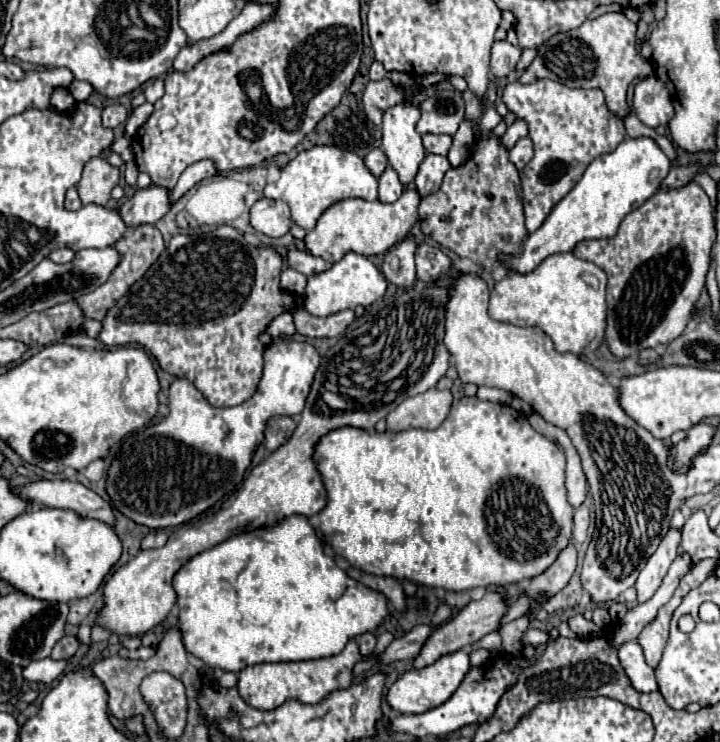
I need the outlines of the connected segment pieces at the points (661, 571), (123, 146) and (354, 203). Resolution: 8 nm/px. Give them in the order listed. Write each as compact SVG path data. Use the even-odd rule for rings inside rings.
M670 528L662 536L658 550L648 558L644 570L638 574L638 580L636 580L638 602L646 602L658 590L662 578L666 576L670 564L676 558L676 550L680 546L680 540L682 540L682 530L678 530L678 528Z
M126 136L114 140L114 142L110 144L110 148L104 150L104 154L108 154L108 152L116 152L116 154L120 154L120 158L122 158L124 162L128 162L128 160L134 158L134 154L130 152L130 138L126 138Z
M406 188L404 194L392 204L384 204L380 200L368 202L362 198L340 200L320 216L316 228L310 232L310 238L306 234L306 248L310 250L310 254L330 264L338 262L346 252L356 252L362 256L384 254L394 244L402 242L404 236L408 236L412 226L418 222L418 204L420 194L416 188Z

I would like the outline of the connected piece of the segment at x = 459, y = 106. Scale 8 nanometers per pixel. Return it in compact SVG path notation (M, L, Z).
M440 82L432 96L420 104L422 116L416 124L418 134L450 134L454 136L464 118L464 100L450 82Z

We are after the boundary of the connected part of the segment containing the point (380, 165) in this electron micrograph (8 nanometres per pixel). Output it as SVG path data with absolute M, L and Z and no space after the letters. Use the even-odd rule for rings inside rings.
M374 148L374 150L370 150L370 152L366 154L364 164L366 164L366 168L378 178L378 176L384 172L388 160L386 160L386 154L384 154L380 148Z

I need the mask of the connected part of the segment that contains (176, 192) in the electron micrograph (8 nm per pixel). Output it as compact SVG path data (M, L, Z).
M200 160L200 162L190 164L190 166L182 172L178 184L170 190L170 200L176 202L176 200L182 198L196 182L200 182L200 180L204 180L204 178L208 178L208 176L216 176L216 174L218 174L218 170L216 170L216 164L214 164L212 160Z

